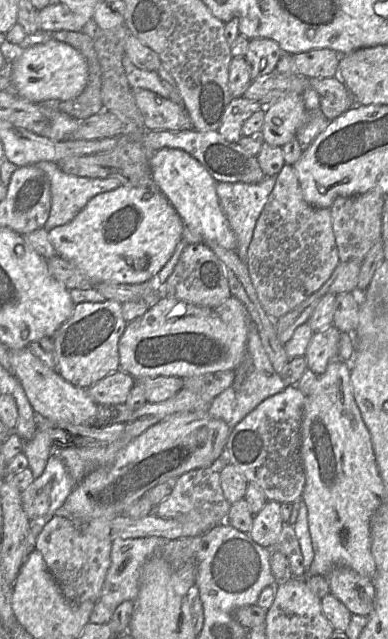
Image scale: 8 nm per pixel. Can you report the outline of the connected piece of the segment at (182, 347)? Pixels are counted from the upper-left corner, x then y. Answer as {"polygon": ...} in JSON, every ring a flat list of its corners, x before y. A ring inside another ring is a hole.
{"polygon":[[163,296,142,316,127,324,118,342,120,370,136,379,158,376,176,376,182,379,212,373,235,370,244,358,249,326,249,313,244,304,230,296,217,307,201,307]]}

